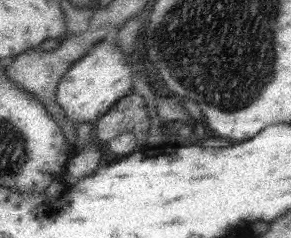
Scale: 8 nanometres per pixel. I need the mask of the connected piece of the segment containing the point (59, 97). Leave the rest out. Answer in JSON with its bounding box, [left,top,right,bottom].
[56,40,133,123]

